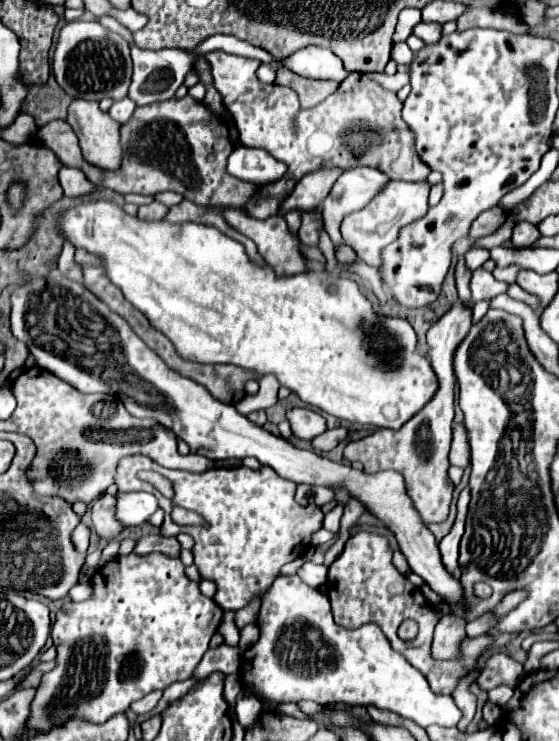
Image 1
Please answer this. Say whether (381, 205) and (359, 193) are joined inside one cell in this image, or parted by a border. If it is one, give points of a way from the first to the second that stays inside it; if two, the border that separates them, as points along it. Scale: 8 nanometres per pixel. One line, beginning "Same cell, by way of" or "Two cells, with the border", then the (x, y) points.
Two cells, with the border (343, 242), (343, 238), (340, 236), (340, 226), (343, 219), (349, 213), (364, 209), (380, 192), (384, 192), (384, 188), (389, 184), (390, 180)

